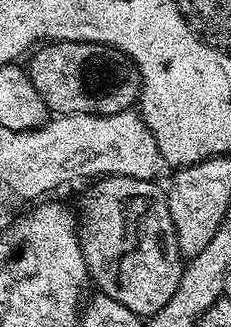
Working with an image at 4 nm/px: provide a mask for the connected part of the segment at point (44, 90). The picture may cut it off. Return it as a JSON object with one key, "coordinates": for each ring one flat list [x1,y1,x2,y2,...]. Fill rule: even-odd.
{"coordinates":[[60,41,43,45,32,56,26,68,31,83,55,115,118,115,139,103,140,71,115,47]]}

